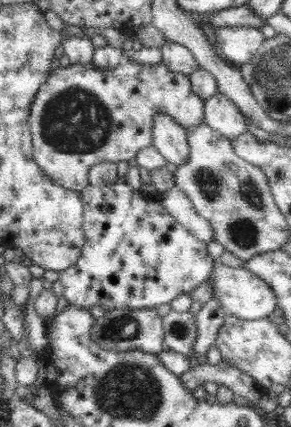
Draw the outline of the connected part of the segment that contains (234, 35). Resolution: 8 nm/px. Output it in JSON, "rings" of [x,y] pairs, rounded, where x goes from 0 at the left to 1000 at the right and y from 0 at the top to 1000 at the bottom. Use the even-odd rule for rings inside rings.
{"rings":[[[869,61],[742,63],[739,84],[773,136],[808,152],[849,150],[914,94],[911,80]]]}

